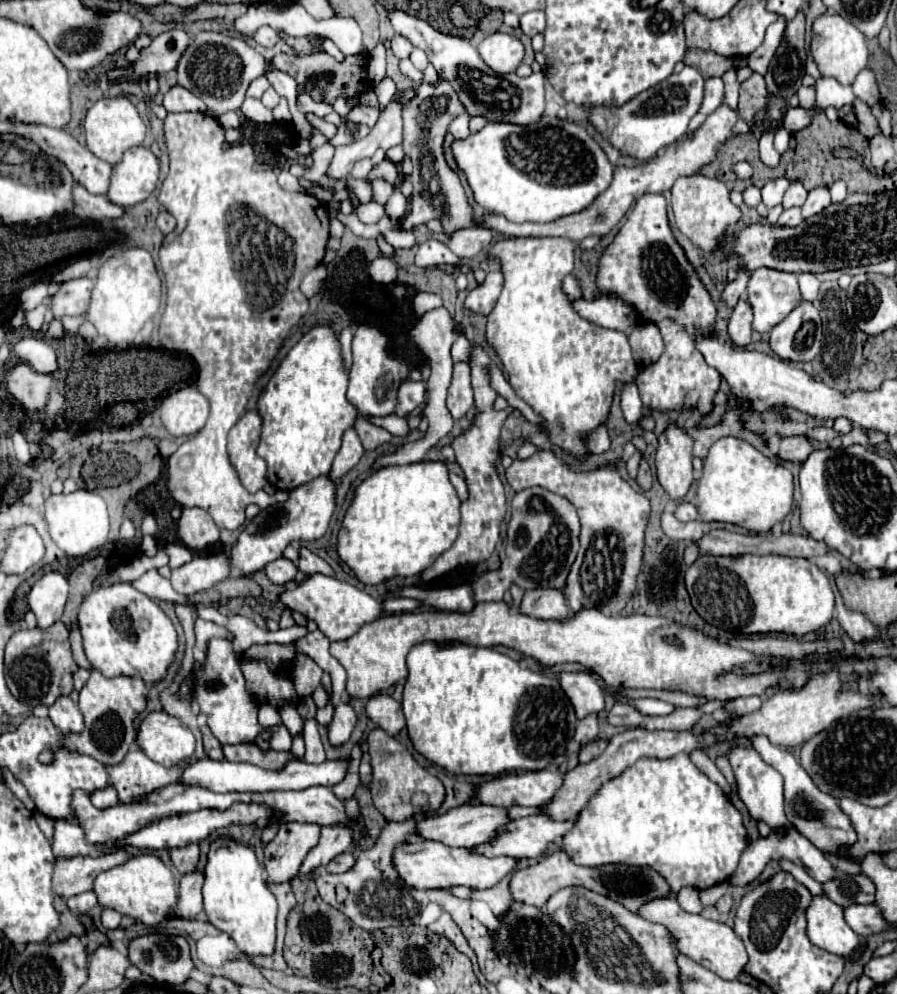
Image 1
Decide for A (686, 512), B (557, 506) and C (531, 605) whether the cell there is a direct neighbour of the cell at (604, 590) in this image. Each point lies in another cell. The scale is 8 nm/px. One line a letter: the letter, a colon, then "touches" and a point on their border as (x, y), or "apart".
A: apart
B: touches (578, 520)
C: touches (566, 602)

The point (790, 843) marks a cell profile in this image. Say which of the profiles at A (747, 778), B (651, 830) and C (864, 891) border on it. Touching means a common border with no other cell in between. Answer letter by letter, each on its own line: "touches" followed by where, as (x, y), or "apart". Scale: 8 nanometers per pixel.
A: touches (779, 832)
B: touches (739, 860)
C: touches (831, 879)

